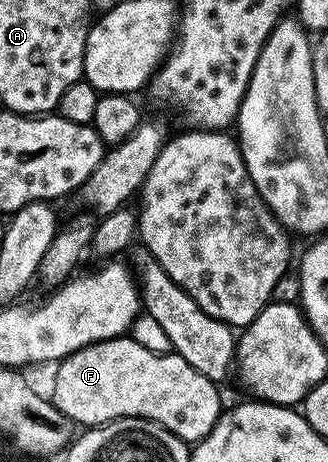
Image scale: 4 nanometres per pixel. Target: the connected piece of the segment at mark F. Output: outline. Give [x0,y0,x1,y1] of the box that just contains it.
[50,334,222,442]

